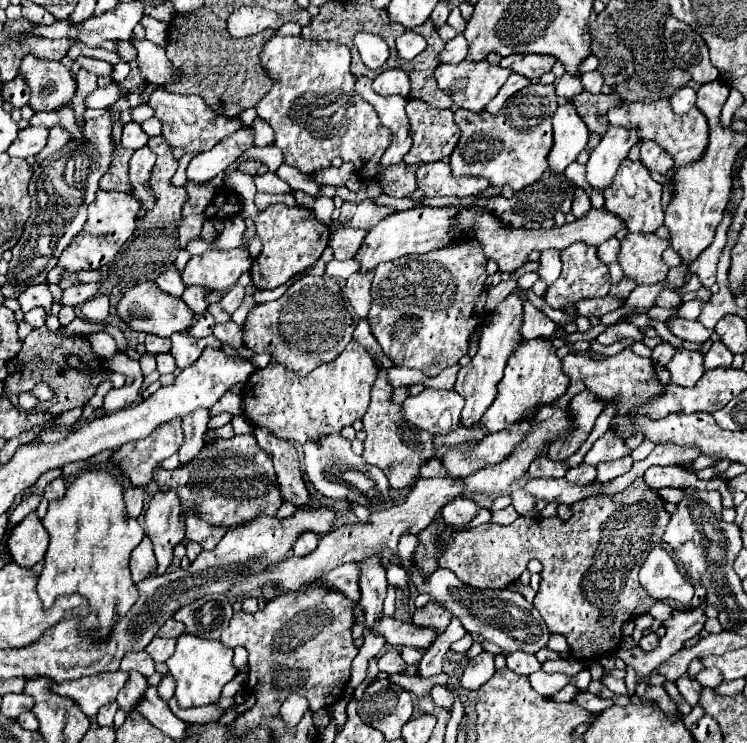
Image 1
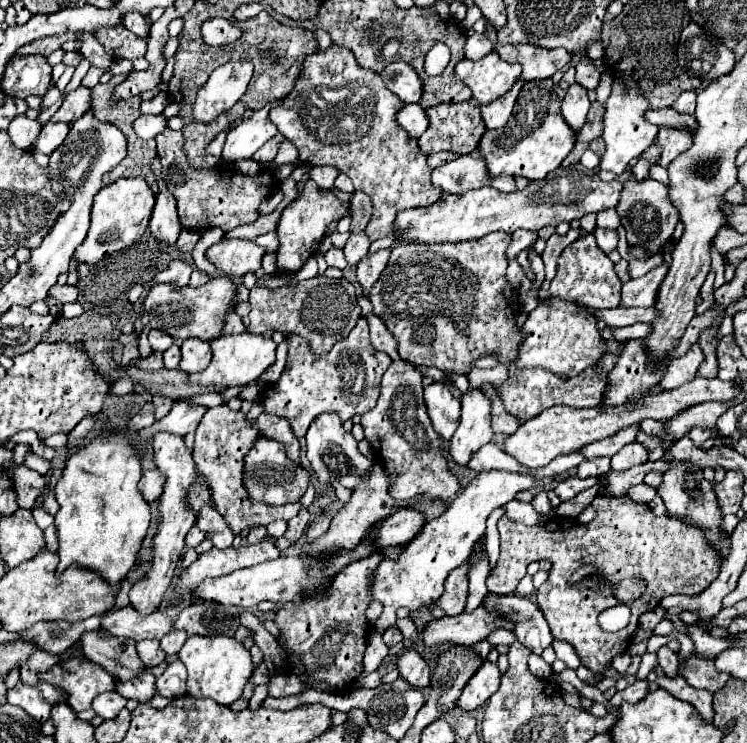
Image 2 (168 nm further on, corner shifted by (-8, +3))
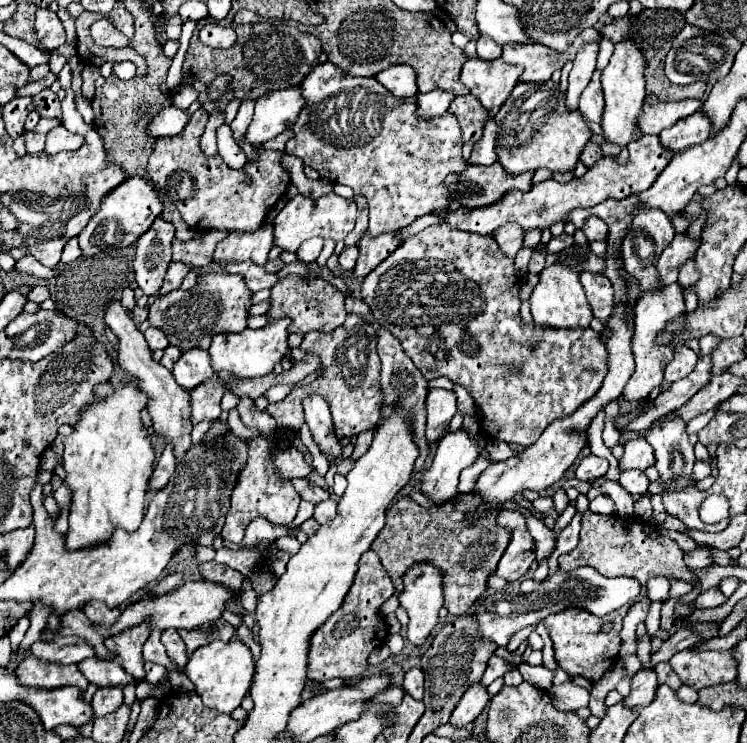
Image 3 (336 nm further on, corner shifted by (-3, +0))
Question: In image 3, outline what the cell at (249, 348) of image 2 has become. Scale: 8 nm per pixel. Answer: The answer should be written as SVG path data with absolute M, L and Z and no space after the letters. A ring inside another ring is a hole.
M283 318L283 320L267 324L265 328L259 328L259 330L245 328L243 332L237 332L237 334L213 336L213 342L209 348L213 370L215 372L227 370L239 378L255 378L255 376L271 374L273 366L279 364L283 356L289 356L289 346L287 346L287 326L289 324L291 324L291 320Z

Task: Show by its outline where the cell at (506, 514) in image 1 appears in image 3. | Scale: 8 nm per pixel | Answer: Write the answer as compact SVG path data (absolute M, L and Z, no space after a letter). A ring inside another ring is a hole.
M411 668L405 672L405 682L403 688L407 694L411 694L415 700L423 698L423 672L419 668Z

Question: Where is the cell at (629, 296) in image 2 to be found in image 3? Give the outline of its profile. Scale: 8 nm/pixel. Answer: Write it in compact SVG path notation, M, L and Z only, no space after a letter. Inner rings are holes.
M675 234L673 242L663 250L659 262L657 262L657 272L659 272L659 280L661 284L673 284L677 282L677 274L679 268L695 256L697 250L697 242L693 242L691 238L687 238L685 234Z

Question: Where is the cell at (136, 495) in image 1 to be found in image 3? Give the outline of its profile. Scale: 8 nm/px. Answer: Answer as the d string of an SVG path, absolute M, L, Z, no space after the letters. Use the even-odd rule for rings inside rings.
M167 444L161 458L159 458L159 462L157 462L157 466L155 466L155 470L153 470L153 476L149 480L149 490L151 492L159 492L161 488L165 488L165 484L169 482L169 478L175 472L175 464L177 462L173 458L173 446Z

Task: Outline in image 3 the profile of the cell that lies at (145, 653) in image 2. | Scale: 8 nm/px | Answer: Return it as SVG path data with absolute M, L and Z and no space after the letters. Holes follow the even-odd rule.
M157 630L151 632L149 640L147 640L145 646L143 646L143 660L145 660L145 662L153 662L153 664L161 664L161 666L165 666L167 670L171 670L175 664L169 660L169 656L167 656L167 652L165 652L159 636L161 636L161 632L157 632Z

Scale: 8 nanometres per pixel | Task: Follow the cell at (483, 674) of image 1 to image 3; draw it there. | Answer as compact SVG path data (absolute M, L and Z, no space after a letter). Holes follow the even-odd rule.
M477 682L473 688L469 688L469 692L465 692L463 700L453 710L449 722L453 726L467 726L469 722L473 722L481 714L481 710L487 706L489 698L491 696L489 696L487 688L481 682Z

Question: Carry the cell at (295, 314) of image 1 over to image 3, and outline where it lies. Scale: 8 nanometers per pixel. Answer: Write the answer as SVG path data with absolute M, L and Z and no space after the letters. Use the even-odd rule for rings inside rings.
M299 276L281 278L271 288L269 302L271 302L271 308L267 310L269 322L279 320L279 318L291 318L293 324L289 326L289 332L297 332L297 334L307 334L311 330L333 332L347 318L345 296L335 286L331 286L329 282L325 282L321 278L311 278L311 280L301 280Z

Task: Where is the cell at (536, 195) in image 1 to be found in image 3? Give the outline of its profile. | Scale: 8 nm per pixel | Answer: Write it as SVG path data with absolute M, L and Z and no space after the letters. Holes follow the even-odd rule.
M643 136L641 140L629 144L629 160L625 164L617 164L615 158L601 158L581 178L573 178L565 184L549 178L541 184L535 184L529 192L519 192L519 190L507 192L501 200L497 200L497 204L489 204L483 208L461 206L457 210L445 210L445 212L437 210L435 214L443 222L451 224L451 228L475 232L481 236L491 236L497 228L509 222L519 224L525 232L545 230L555 222L565 222L565 216L569 216L569 212L573 212L575 208L591 208L609 198L625 198L631 196L633 192L645 192L647 188L651 188L651 184L657 180L657 176L663 172L663 168L669 164L671 158L673 154L659 144L657 136Z

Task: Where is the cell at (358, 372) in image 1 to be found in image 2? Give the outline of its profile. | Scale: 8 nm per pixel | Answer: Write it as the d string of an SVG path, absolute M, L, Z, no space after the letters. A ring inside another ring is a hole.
M360 317L350 335L336 341L336 345L326 355L312 353L308 341L298 335L288 335L288 343L288 367L284 369L278 383L264 389L260 401L266 413L282 415L288 419L298 439L306 435L310 421L314 421L314 417L318 417L322 411L336 411L340 419L346 421L376 407L380 395L380 379L390 365L390 357L370 345L368 323L364 317Z

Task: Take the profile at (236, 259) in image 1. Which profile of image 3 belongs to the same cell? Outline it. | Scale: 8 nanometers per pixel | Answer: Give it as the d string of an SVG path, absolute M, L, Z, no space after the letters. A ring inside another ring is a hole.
M273 226L259 228L255 232L231 232L221 240L213 252L213 262L245 262L253 260L263 266L267 254L273 248Z

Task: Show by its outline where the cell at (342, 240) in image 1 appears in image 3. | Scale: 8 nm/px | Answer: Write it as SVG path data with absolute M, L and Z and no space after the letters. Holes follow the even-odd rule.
M345 246L345 250L339 256L341 268L343 270L353 270L355 262L357 262L357 256L359 256L359 248L357 246Z

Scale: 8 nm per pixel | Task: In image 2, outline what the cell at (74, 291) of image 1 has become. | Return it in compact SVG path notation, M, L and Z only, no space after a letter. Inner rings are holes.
M54 285L48 295L60 303L74 303L78 299L78 289L74 285Z

